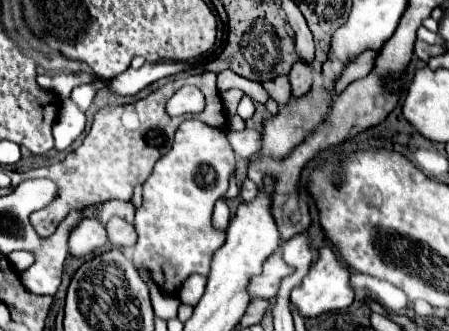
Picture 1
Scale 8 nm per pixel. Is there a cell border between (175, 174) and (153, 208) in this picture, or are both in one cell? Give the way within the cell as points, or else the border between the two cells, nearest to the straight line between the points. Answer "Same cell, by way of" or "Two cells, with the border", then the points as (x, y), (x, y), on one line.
Same cell, by way of (169, 194)

